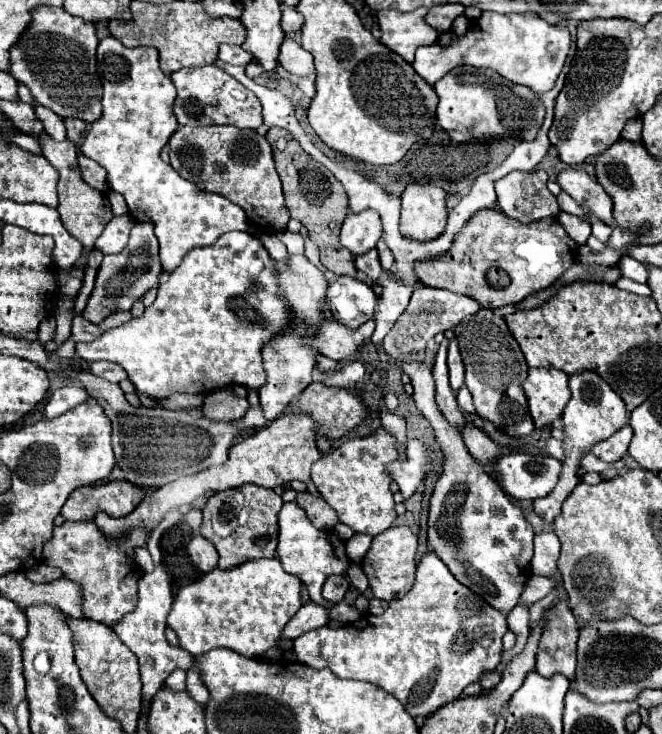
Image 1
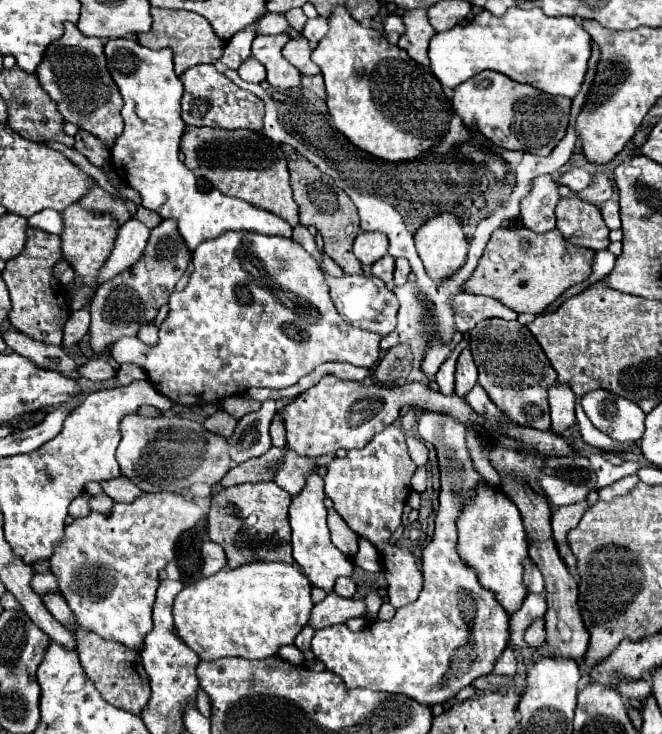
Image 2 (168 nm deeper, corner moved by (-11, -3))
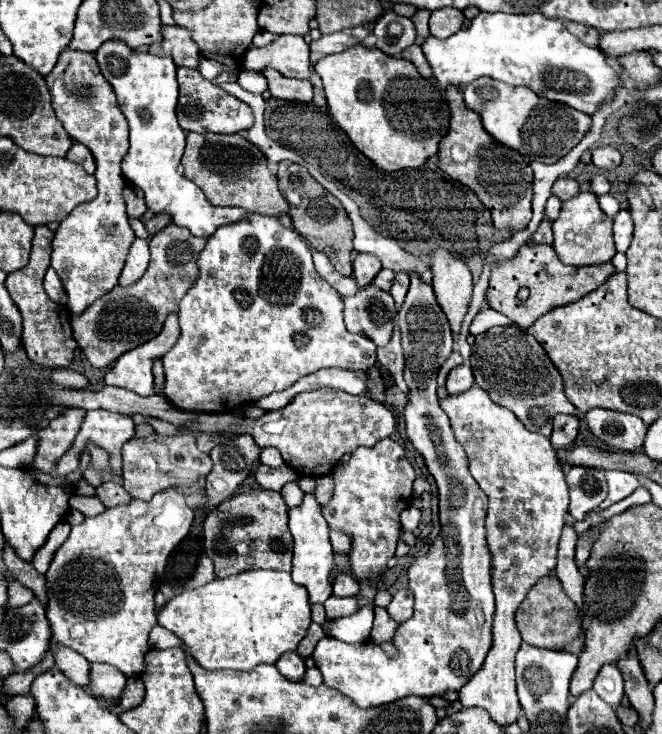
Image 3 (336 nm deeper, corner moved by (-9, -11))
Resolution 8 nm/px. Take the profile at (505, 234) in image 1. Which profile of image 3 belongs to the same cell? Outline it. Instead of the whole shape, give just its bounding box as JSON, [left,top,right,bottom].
[488,244,616,328]

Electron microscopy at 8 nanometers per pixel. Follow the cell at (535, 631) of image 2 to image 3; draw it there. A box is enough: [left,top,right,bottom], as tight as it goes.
[516,576,582,650]

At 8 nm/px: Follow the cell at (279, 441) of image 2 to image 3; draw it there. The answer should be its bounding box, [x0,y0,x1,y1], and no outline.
[260,448,284,468]

